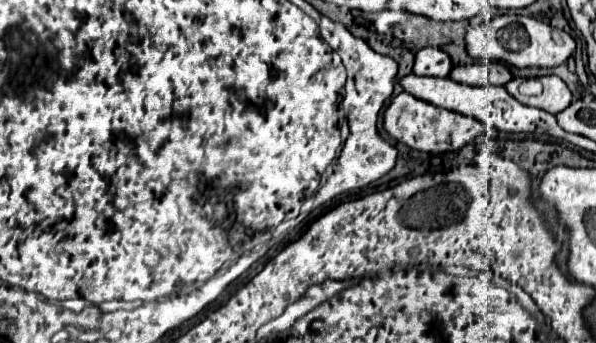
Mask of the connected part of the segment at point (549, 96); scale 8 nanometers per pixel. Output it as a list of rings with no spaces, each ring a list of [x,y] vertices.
[[[547,75],[547,77],[541,77],[539,79],[541,85],[543,85],[543,93],[537,95],[537,97],[527,97],[527,95],[521,95],[519,93],[519,85],[521,85],[521,79],[511,79],[505,89],[509,91],[509,95],[513,95],[519,103],[523,105],[529,105],[529,107],[537,107],[537,109],[543,109],[551,115],[557,115],[561,113],[563,109],[567,109],[571,105],[571,91],[567,89],[567,85],[555,77],[555,75]]]

